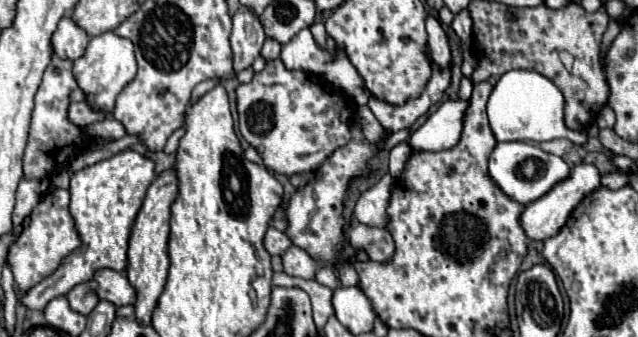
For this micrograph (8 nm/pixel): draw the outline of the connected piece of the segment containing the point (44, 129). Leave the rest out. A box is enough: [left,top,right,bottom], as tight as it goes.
[24,54,84,180]

